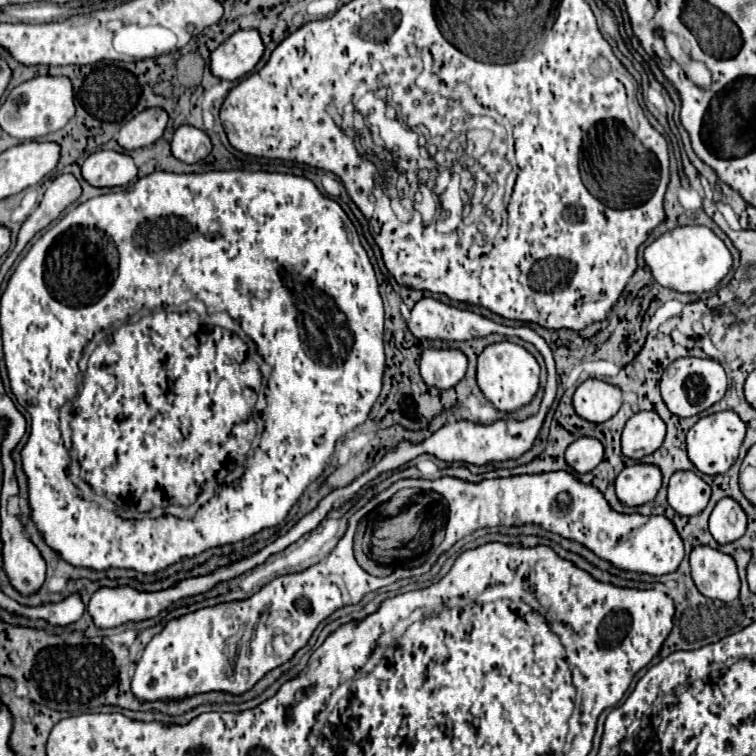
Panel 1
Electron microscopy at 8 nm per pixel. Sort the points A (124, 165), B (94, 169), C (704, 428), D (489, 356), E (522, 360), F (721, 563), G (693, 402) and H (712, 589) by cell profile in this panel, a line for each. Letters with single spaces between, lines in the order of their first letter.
A B
C
D E
F H
G

